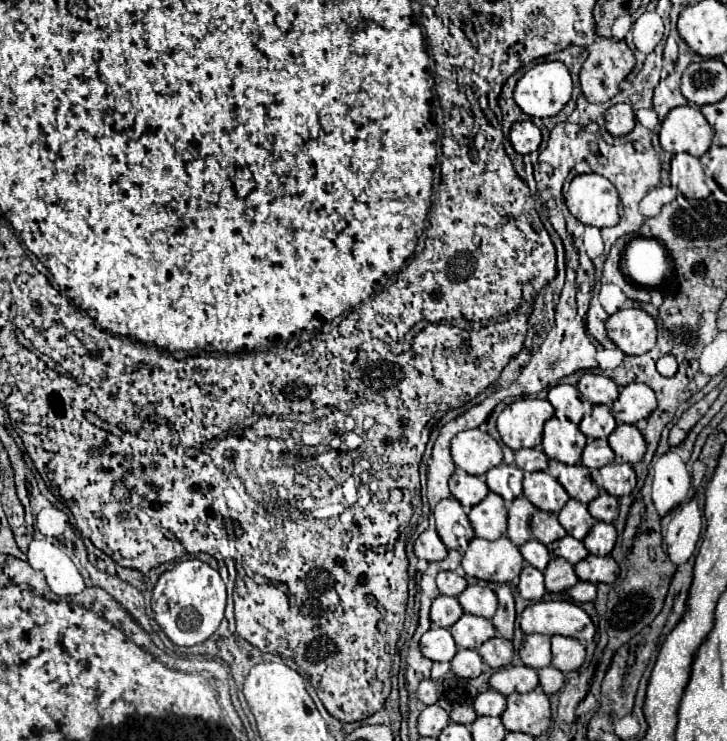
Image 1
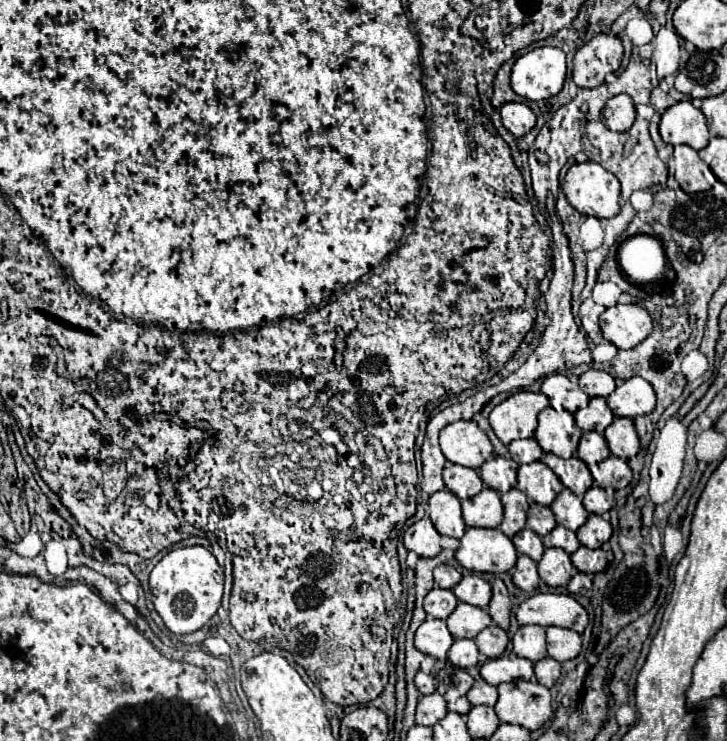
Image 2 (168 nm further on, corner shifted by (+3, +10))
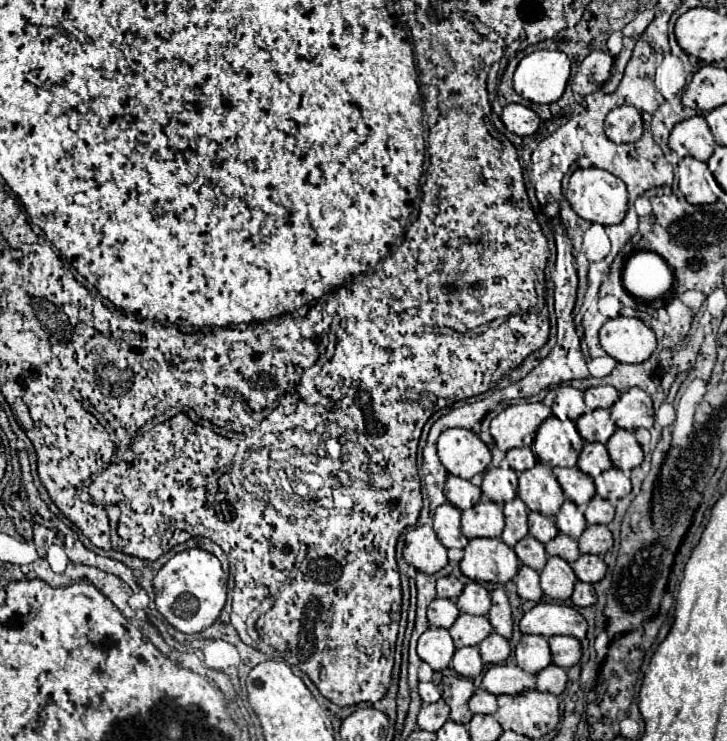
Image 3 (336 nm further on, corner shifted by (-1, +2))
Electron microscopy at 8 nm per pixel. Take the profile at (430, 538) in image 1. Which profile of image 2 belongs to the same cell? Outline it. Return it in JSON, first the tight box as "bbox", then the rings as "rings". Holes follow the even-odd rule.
{"bbox":[403,517,441,557],"rings":[[[429,517],[415,521],[403,535],[403,543],[409,551],[415,551],[419,557],[435,557],[441,551],[441,535],[433,527]]]}

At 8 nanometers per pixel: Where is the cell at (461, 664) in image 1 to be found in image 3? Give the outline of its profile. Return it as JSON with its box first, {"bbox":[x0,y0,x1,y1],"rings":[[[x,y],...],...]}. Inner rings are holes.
{"bbox":[451,647,483,677],"rings":[[[469,647],[469,649],[457,649],[451,661],[453,669],[463,675],[463,677],[475,677],[483,671],[483,661],[479,655],[479,647]]]}

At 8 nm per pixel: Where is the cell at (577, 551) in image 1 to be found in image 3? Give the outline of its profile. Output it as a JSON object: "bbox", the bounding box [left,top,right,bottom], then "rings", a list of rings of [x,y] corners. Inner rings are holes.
{"bbox":[545,533,581,563],"rings":[[[559,533],[553,541],[549,541],[545,545],[545,549],[549,555],[557,555],[569,563],[573,563],[573,561],[577,561],[577,557],[581,557],[581,551],[577,547],[577,539],[563,535],[563,533]]]}

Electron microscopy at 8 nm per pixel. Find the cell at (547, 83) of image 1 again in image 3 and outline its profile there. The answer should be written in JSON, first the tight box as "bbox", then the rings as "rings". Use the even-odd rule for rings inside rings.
{"bbox":[513,49,569,103],"rings":[[[537,49],[525,55],[513,75],[515,91],[533,103],[561,99],[569,79],[569,59],[563,51]]]}

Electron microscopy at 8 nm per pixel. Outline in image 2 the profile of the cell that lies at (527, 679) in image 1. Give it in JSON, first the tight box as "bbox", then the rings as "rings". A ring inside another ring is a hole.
{"bbox":[481,655,533,685],"rings":[[[517,655],[495,657],[481,667],[481,677],[489,685],[499,685],[503,681],[517,681],[517,679],[529,681],[533,679],[533,663]]]}

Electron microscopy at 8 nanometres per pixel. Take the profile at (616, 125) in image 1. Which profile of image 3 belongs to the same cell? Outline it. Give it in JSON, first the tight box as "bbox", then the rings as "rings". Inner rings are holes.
{"bbox":[605,107,643,143],"rings":[[[635,107],[613,109],[605,119],[605,135],[615,143],[633,143],[643,133],[643,119]]]}

